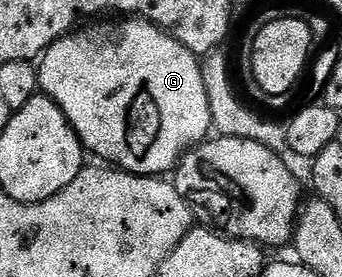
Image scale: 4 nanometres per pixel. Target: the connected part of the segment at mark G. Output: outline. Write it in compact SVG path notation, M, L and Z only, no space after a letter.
M130 16L125 20L110 20L107 22L110 22L107 26L90 26L87 30L82 30L83 28L75 29L73 32L65 34L60 40L53 42L46 49L37 63L38 84L41 93L45 97L51 98L62 109L83 147L89 153L91 150L98 157L95 159L101 160L111 167L127 170L130 174L169 175L177 167L183 154L199 145L212 130L212 112L209 111L208 92L205 91L204 76L202 75L203 63L200 61L199 55L194 54L188 48L184 48L184 44L180 44L180 40L176 40L165 30L161 30L159 26L153 26L151 22L145 22L142 18Z

